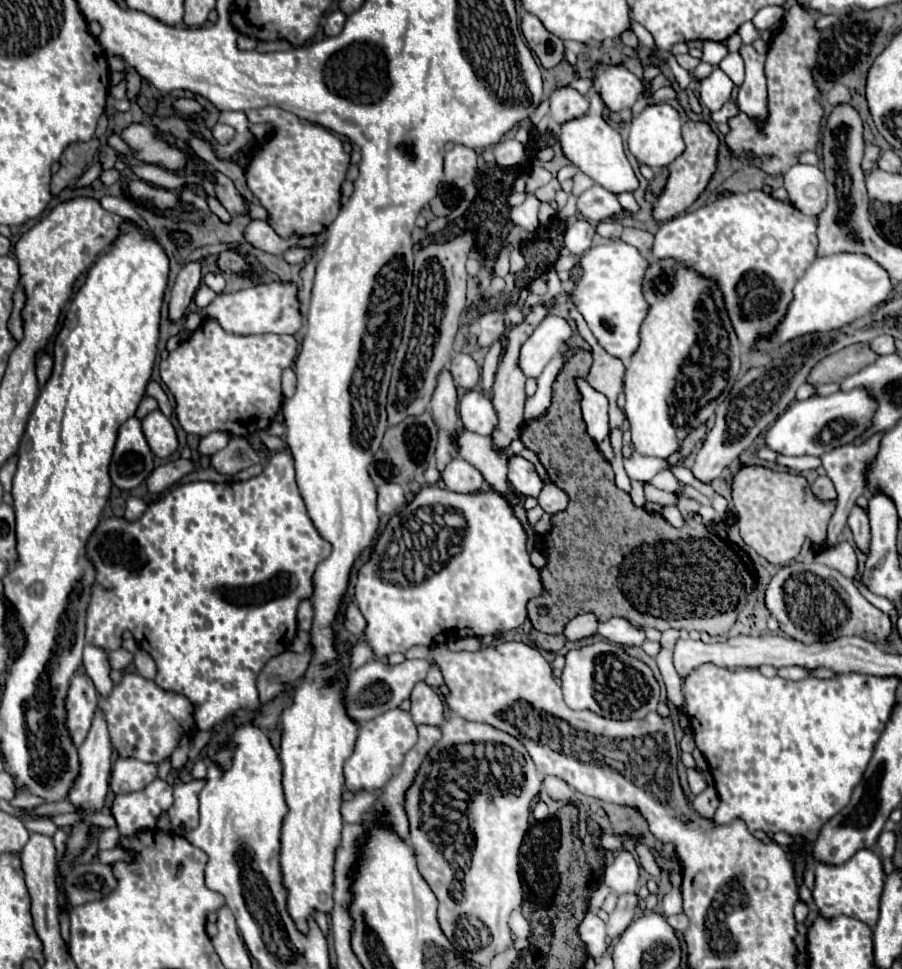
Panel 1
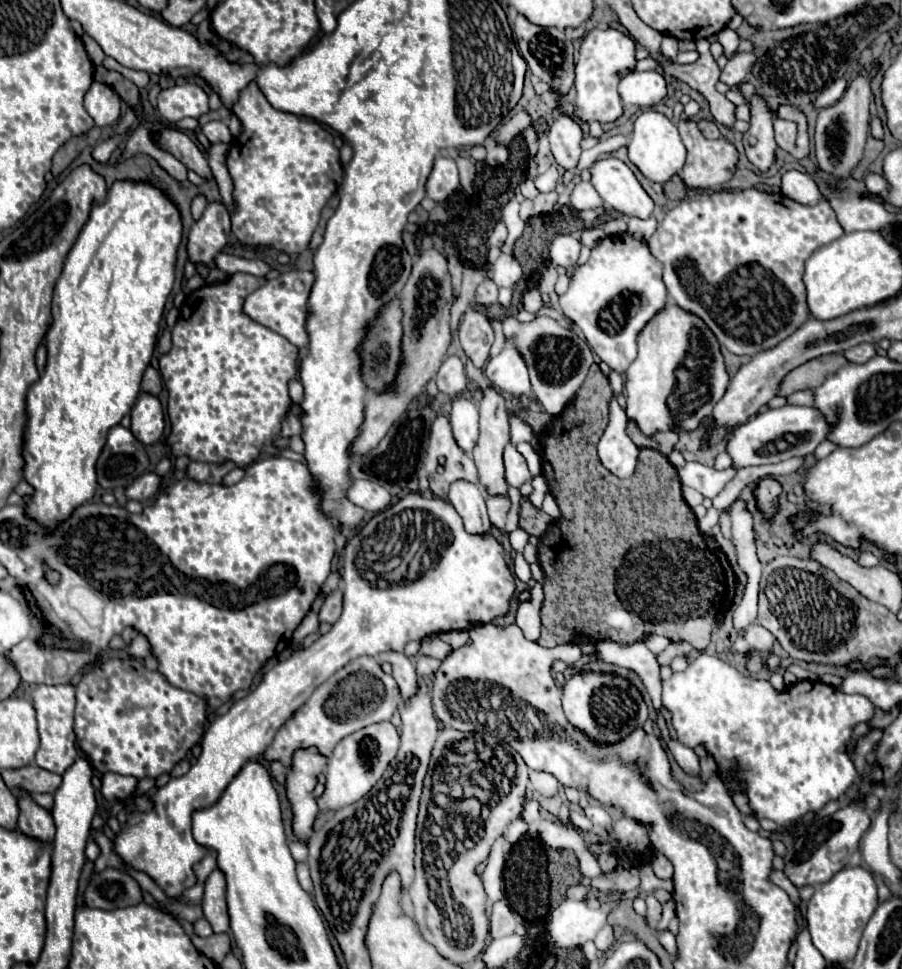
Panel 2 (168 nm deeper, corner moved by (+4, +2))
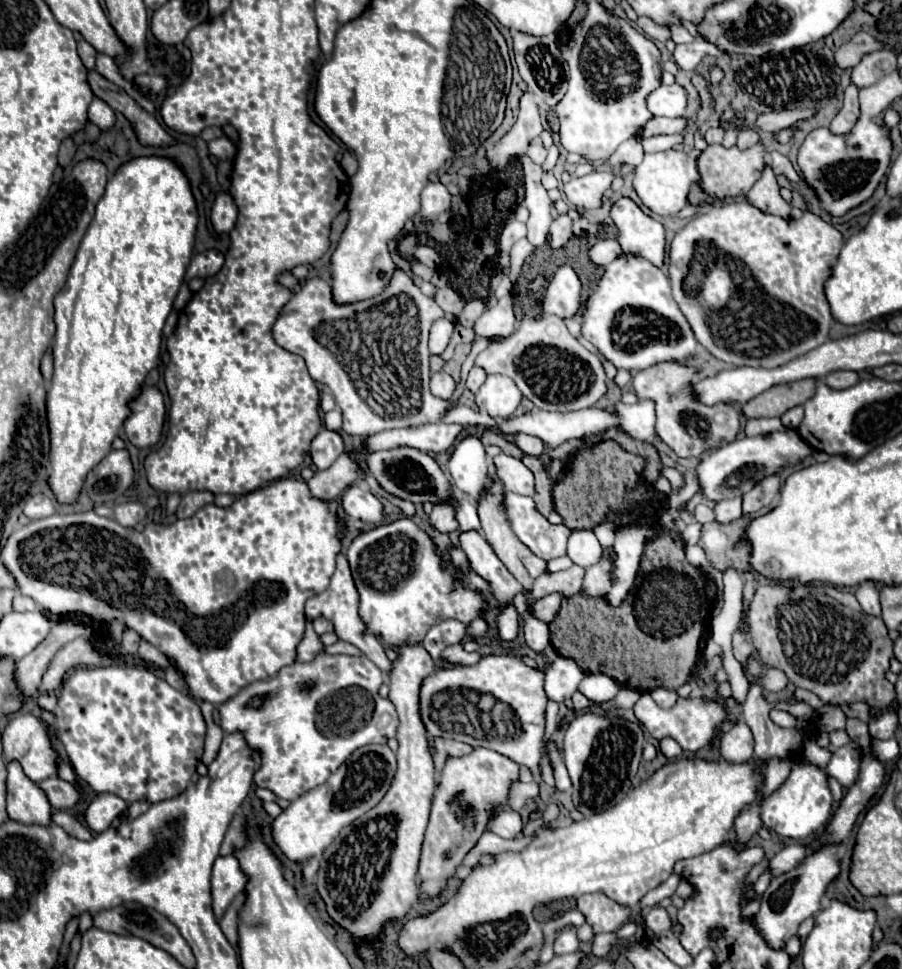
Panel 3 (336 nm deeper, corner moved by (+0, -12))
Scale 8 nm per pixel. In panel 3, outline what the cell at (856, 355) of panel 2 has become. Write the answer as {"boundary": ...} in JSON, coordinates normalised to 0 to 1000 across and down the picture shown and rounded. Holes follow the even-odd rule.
{"boundary":[[[928,382],[928,384],[921,384],[915,390],[915,394],[921,400],[941,400],[941,398],[948,398],[952,394],[952,384],[948,384],[948,382]]]}

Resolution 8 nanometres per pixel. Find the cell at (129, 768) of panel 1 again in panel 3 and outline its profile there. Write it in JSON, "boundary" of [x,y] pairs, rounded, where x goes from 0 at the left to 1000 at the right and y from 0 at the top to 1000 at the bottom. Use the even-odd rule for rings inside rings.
{"boundary":[[[110,819],[105,821],[105,826],[99,830],[96,838],[94,838],[94,848],[101,857],[105,859],[114,859],[121,854],[121,850],[141,836],[141,828],[136,828],[136,824],[132,824],[130,819]]]}

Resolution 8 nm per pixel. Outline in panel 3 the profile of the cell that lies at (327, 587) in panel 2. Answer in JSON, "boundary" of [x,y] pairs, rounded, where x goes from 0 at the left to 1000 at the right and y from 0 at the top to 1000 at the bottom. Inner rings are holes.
{"boundary":[[[380,572],[374,574],[374,586],[367,594],[367,601],[363,605],[360,611],[347,615],[340,619],[338,623],[338,634],[340,634],[340,640],[349,640],[349,638],[363,638],[371,644],[371,650],[374,650],[374,656],[376,660],[382,660],[382,663],[389,663],[391,667],[396,667],[416,687],[420,687],[420,691],[431,698],[433,696],[433,681],[429,679],[422,663],[416,658],[416,656],[409,656],[409,654],[402,654],[405,650],[405,644],[400,642],[398,634],[396,634],[396,625],[398,625],[398,613],[396,613],[396,607],[391,603],[391,596],[389,596],[389,588],[387,588],[387,582],[385,582],[385,576]]]}

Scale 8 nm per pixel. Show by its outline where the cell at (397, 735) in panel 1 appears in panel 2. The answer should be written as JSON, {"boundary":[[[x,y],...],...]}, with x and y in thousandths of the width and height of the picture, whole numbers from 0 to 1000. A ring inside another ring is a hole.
{"boundary":[[[433,745],[411,747],[402,753],[391,755],[389,760],[380,762],[371,770],[367,784],[360,791],[360,815],[356,821],[351,821],[354,840],[358,840],[363,836],[376,836],[376,834],[387,832],[394,826],[402,824],[420,807],[420,803],[429,795],[431,786],[438,782],[440,772],[442,772],[442,757]],[[416,770],[418,770],[418,778],[416,778]]]}

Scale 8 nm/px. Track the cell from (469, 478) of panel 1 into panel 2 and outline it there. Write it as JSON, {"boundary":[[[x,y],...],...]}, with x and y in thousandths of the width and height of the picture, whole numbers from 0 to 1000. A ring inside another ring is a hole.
{"boundary":[[[509,495],[500,502],[496,514],[507,526],[507,530],[513,535],[513,543],[520,551],[527,551],[527,553],[544,551],[547,543],[540,535],[538,514],[535,514],[535,508],[531,508],[531,502]]]}

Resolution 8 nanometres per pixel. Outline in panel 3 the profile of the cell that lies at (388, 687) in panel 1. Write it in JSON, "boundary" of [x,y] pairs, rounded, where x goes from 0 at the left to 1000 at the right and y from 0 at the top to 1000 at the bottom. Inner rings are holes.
{"boundary":[[[356,673],[343,685],[323,685],[316,687],[305,700],[296,704],[280,704],[269,710],[261,720],[249,724],[243,731],[245,751],[249,755],[269,755],[272,764],[278,772],[287,772],[292,786],[283,797],[283,809],[287,813],[303,815],[314,826],[327,826],[336,821],[345,813],[351,813],[367,801],[389,776],[407,768],[429,768],[431,762],[438,760],[442,749],[442,741],[438,741],[438,729],[433,729],[431,720],[420,718],[420,708],[425,706],[425,693],[405,677],[365,677]],[[340,702],[349,702],[349,712],[336,714],[334,706]],[[289,720],[289,729],[276,729],[276,722]]]}

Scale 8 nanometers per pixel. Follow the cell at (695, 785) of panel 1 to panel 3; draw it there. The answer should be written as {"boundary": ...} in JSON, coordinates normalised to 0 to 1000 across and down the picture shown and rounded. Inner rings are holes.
{"boundary":[[[733,762],[731,764],[731,774],[737,782],[753,782],[757,780],[757,772],[746,764],[746,762]]]}

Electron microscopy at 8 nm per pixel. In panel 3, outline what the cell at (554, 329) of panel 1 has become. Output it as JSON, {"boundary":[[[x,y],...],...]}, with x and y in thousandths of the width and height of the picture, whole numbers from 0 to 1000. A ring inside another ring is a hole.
{"boundary":[[[544,386],[538,396],[527,407],[527,415],[531,421],[538,421],[547,431],[567,429],[578,417],[578,402],[567,394],[567,390],[555,386]]]}

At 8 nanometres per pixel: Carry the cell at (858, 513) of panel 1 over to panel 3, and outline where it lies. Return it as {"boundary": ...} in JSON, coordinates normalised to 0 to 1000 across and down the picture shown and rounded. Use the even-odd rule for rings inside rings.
{"boundary":[[[955,601],[950,605],[950,611],[948,611],[955,627],[961,632],[961,634],[968,634],[968,636],[977,636],[977,625],[975,625],[975,609],[972,609],[972,601]]]}

